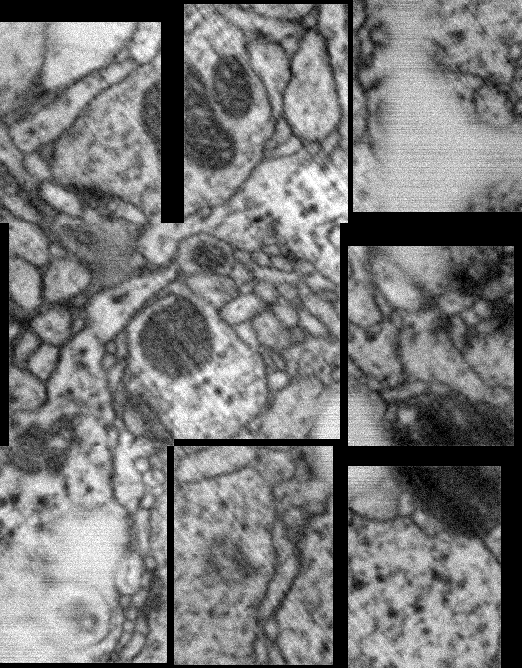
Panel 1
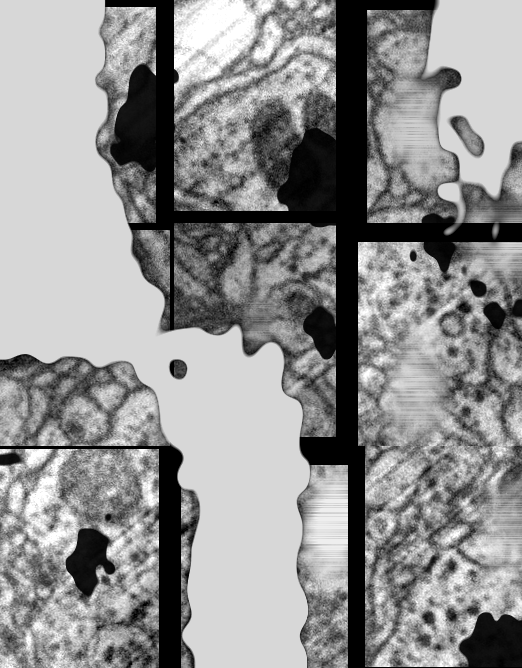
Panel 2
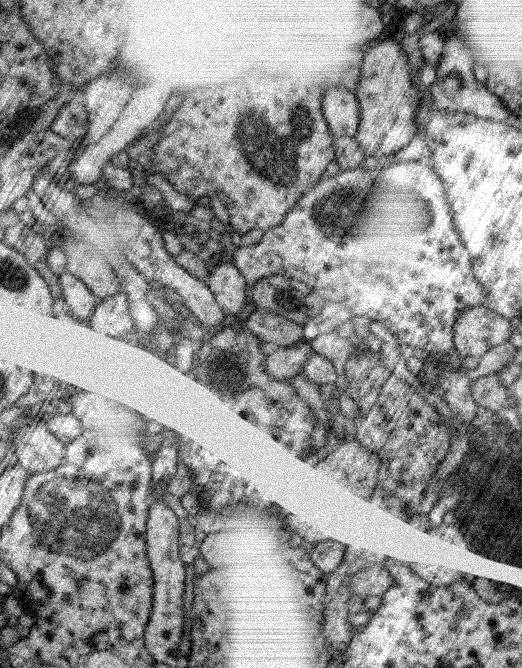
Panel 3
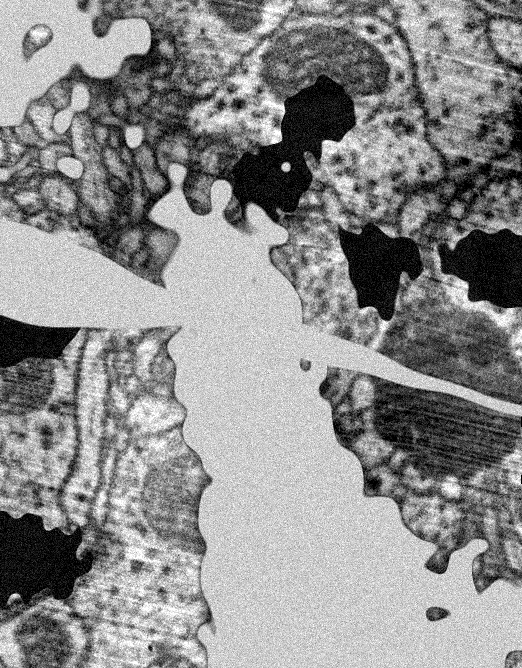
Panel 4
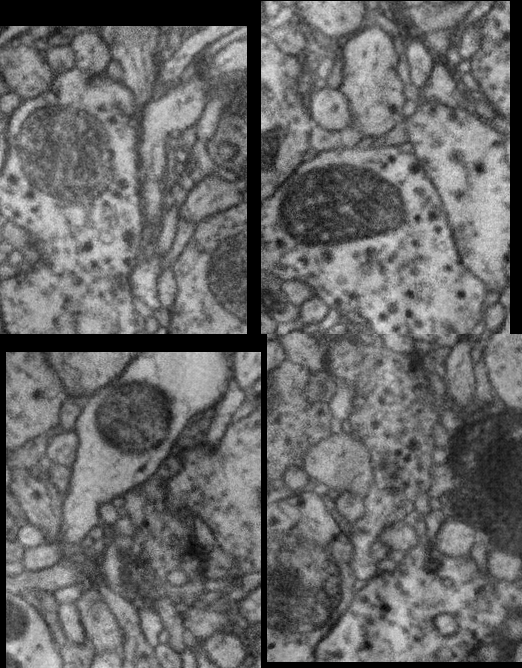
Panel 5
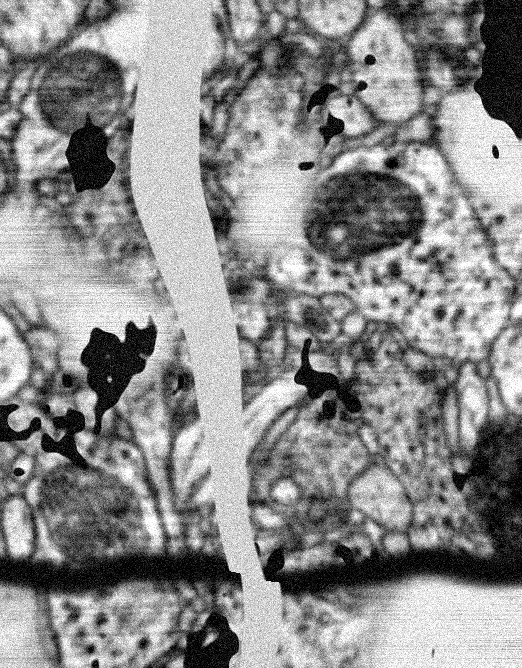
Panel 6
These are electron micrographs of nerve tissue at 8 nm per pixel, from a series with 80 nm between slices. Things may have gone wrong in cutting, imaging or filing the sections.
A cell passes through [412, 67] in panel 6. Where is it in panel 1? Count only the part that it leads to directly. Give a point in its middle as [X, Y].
[312, 108]

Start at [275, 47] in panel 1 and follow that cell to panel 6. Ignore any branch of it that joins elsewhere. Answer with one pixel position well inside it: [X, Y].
[346, 115]

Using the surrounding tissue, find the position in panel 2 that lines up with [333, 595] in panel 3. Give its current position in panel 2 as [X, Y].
[389, 565]

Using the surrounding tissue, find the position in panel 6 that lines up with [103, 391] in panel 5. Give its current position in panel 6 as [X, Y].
[50, 67]

